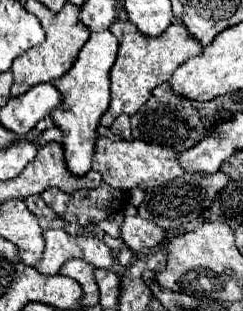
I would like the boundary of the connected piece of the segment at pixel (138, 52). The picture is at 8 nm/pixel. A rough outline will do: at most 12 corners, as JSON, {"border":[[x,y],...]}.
{"border":[[115,20],[119,56],[109,74],[109,128],[133,116],[155,86],[203,46],[181,22],[143,38]]}

